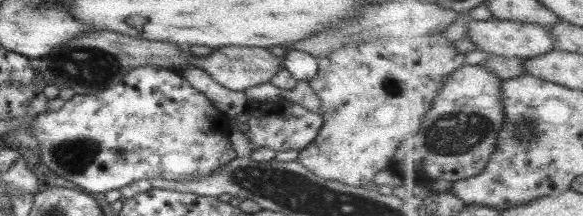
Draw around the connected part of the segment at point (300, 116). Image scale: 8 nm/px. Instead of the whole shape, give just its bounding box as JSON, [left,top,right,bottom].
[244,97,322,152]

